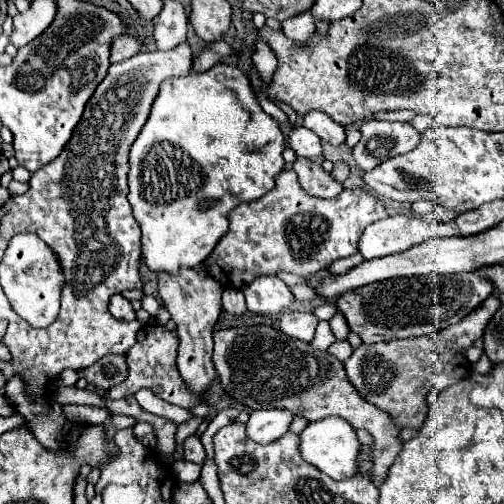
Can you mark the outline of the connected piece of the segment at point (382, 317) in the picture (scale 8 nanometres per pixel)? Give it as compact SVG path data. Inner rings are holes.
M477 273L399 277L365 285L341 295L337 309L345 315L349 329L357 333L363 343L375 343L441 331L453 323L459 323L489 295L491 283Z

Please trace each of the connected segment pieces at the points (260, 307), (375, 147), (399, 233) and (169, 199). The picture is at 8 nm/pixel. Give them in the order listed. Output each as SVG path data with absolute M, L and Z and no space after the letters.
M261 277L243 287L243 293L253 315L281 315L295 303L295 295L279 277Z
M363 121L361 141L353 147L353 159L363 171L373 171L379 163L411 151L421 135L409 123Z
M395 215L365 229L365 235L359 243L359 253L365 259L387 257L407 251L431 237L435 237L435 231L429 221L419 217Z
M219 63L205 73L165 79L129 155L129 203L141 225L147 267L151 271L177 273L179 267L201 265L229 231L229 213L237 205L255 201L275 187L275 175L285 167L283 149L285 137L277 121L261 109L249 77L241 69Z

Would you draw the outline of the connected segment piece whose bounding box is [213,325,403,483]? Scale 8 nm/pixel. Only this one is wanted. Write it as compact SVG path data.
M265 325L215 331L213 339L213 361L223 389L233 399L249 409L287 409L293 415L305 417L309 423L323 417L347 419L353 427L361 427L373 435L373 479L375 483L385 481L387 471L403 445L399 437L401 427L397 427L385 411L361 399L357 389L349 383L341 361L327 351L319 351L305 341L295 341L289 335Z

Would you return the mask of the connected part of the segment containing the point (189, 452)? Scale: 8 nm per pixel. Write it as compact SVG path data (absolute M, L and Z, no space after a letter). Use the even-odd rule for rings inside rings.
M195 435L185 441L185 459L191 463L197 463L197 465L205 465L205 461L207 461L207 451Z

